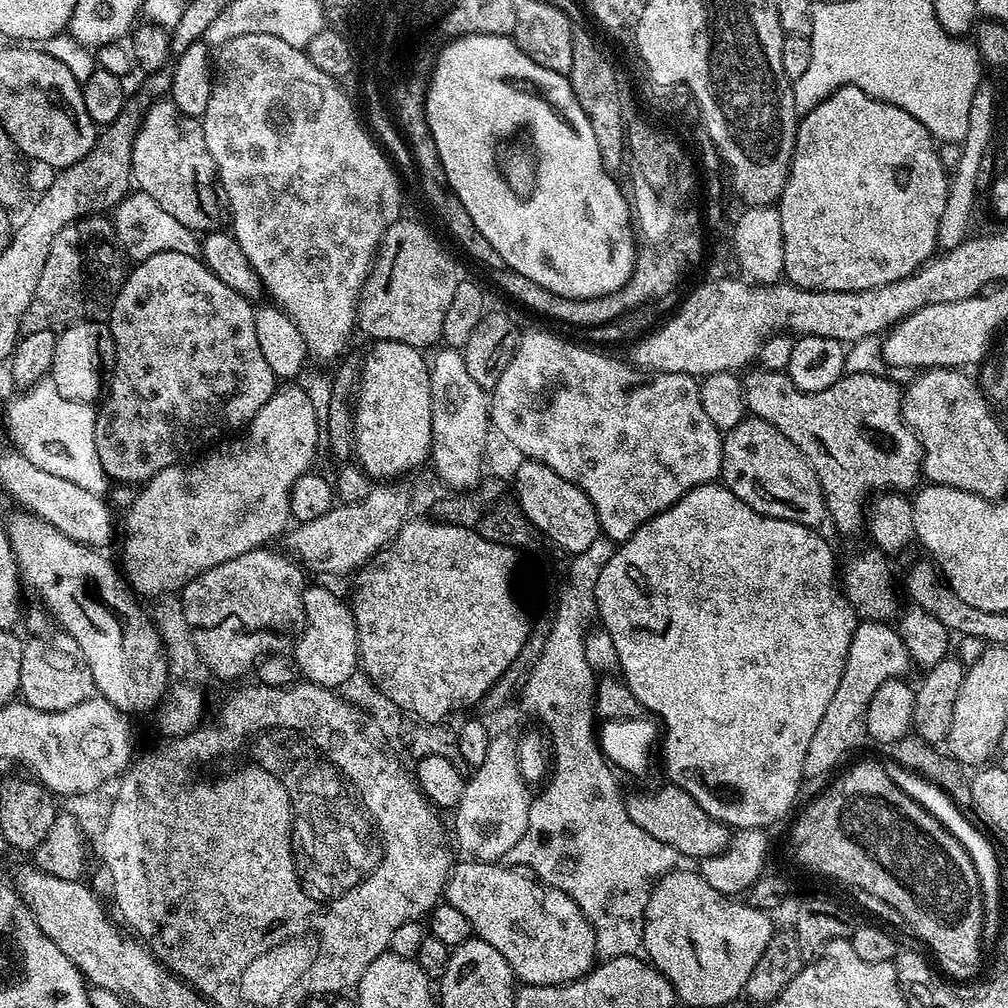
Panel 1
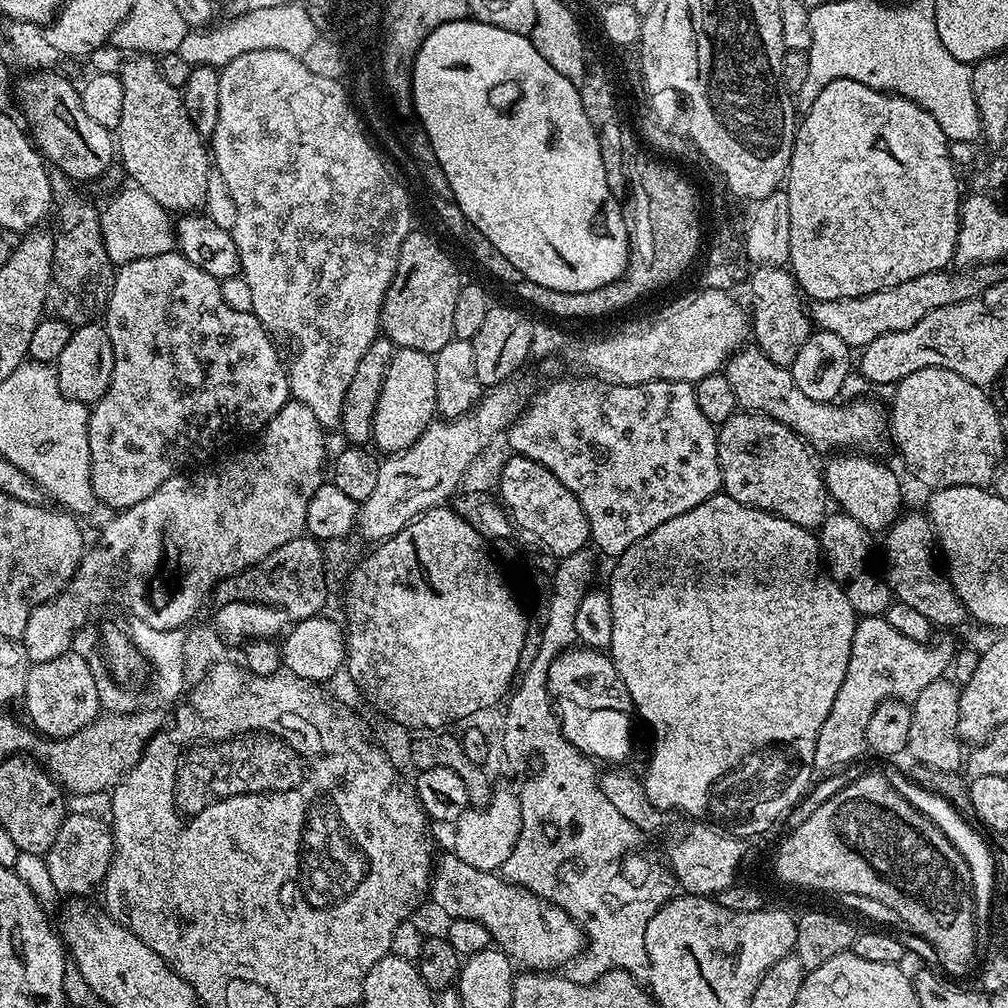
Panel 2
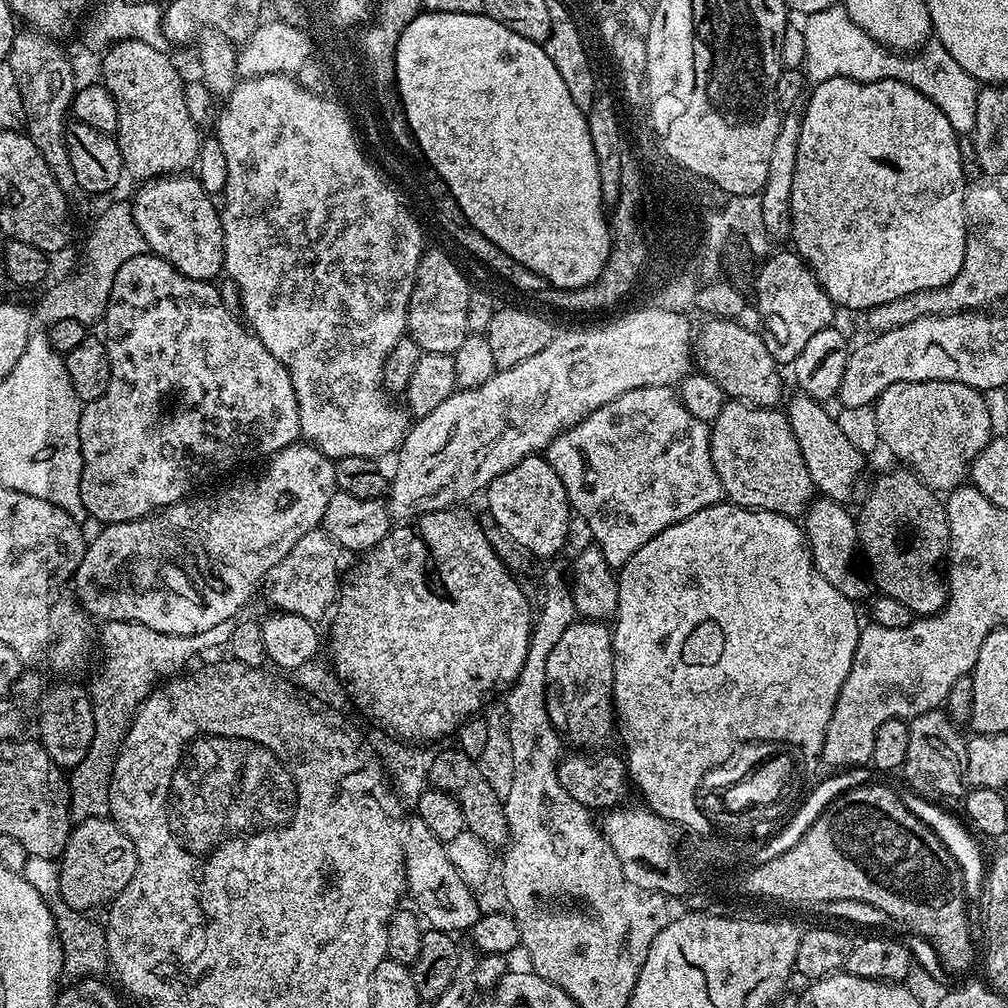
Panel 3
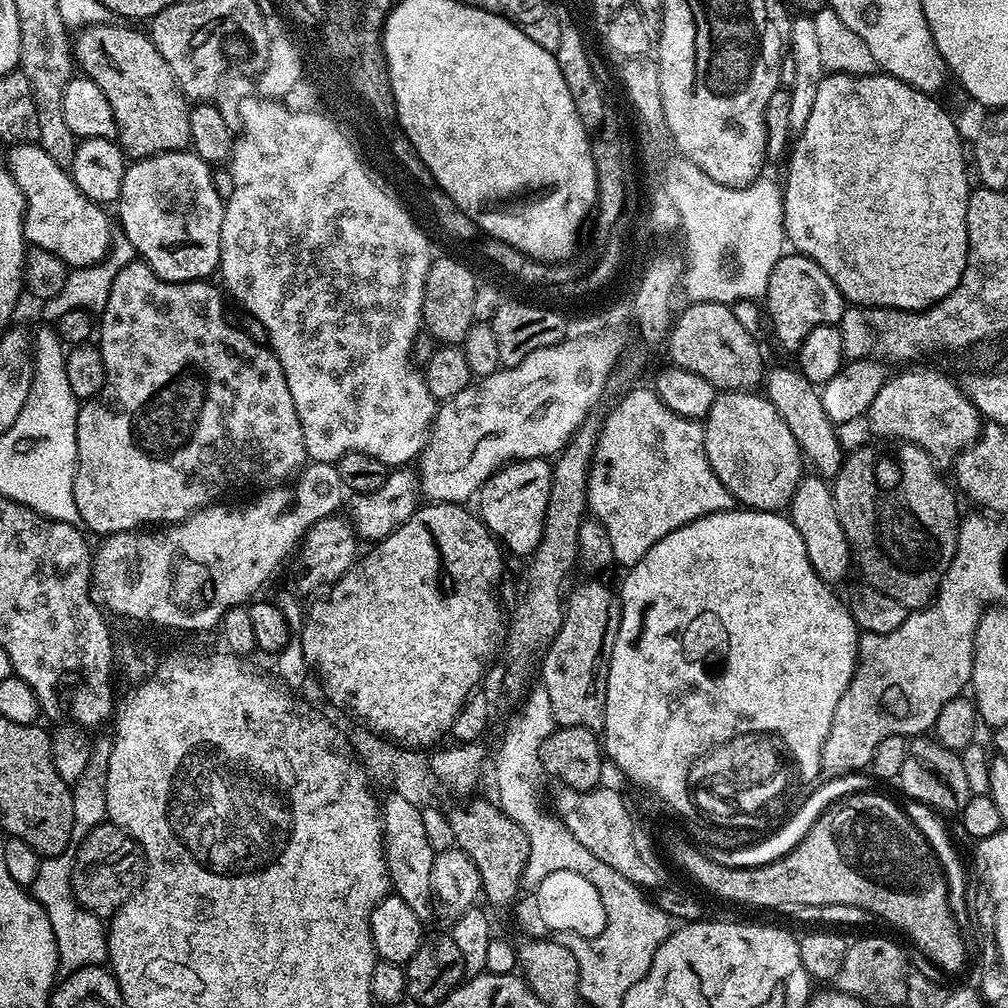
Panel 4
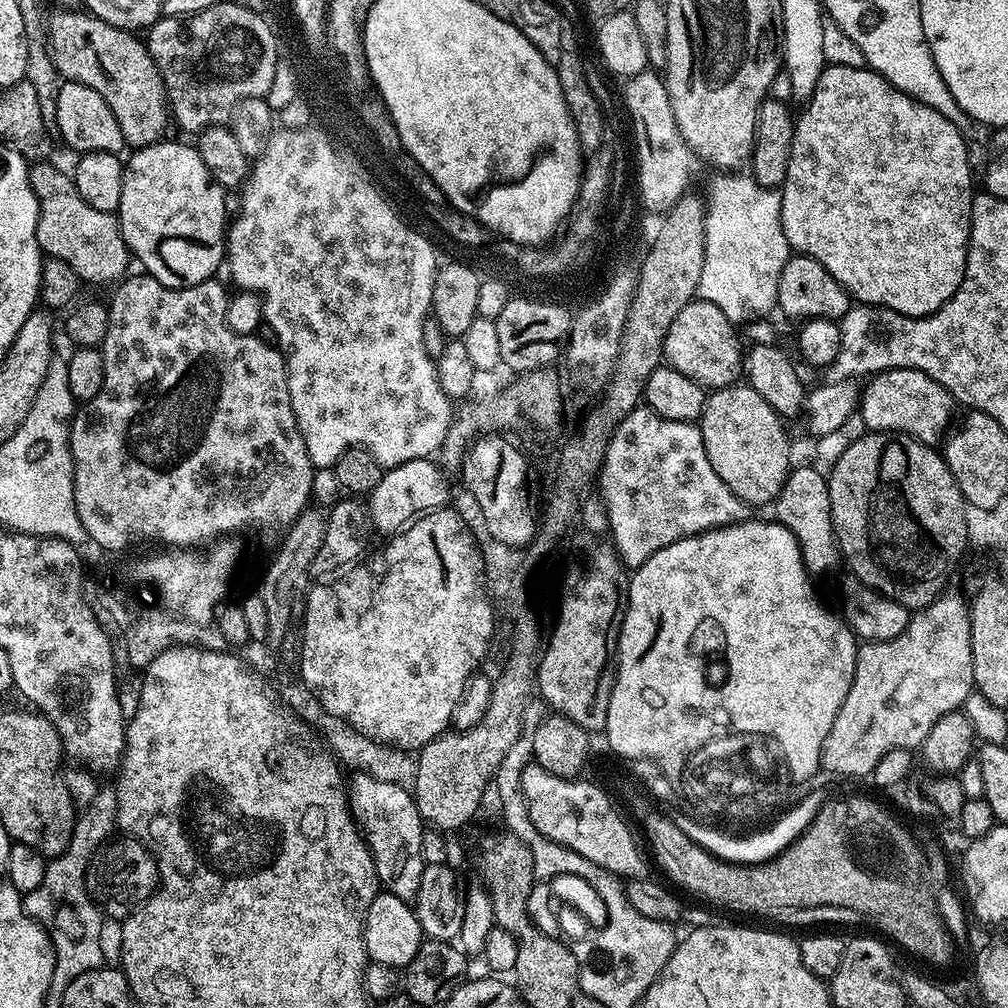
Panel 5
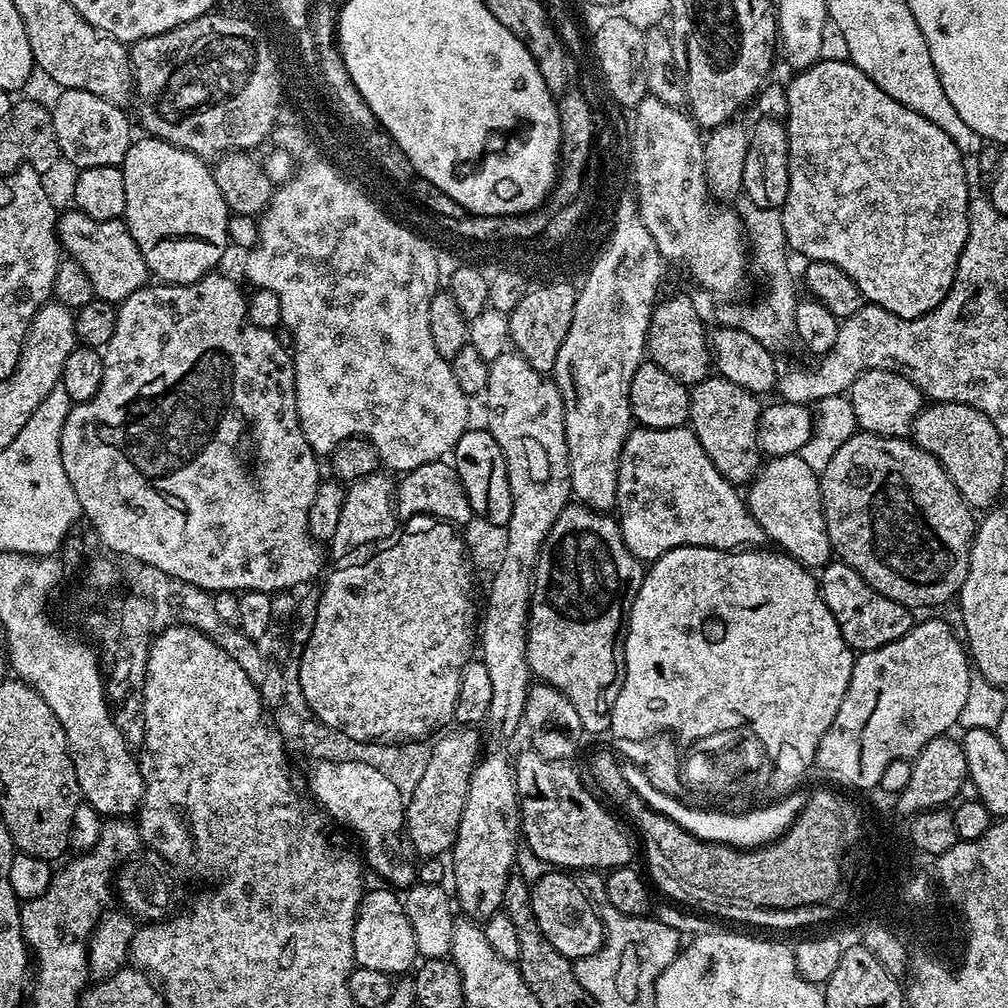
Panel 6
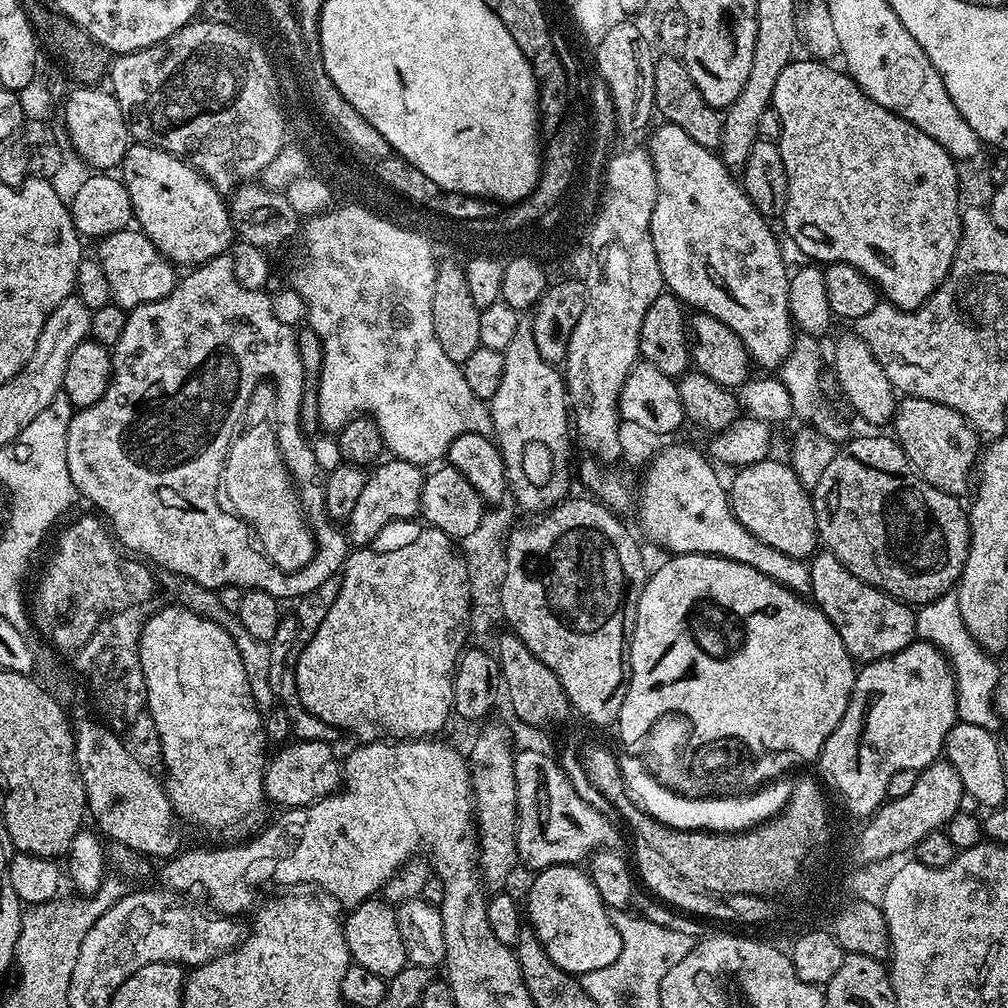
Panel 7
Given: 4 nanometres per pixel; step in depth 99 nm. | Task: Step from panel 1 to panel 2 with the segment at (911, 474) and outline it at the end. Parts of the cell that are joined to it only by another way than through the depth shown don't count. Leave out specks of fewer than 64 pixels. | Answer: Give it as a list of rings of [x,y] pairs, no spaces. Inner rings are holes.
[[[745,346],[739,352],[732,353],[723,374],[734,389],[734,398],[741,409],[761,412],[763,416],[782,422],[787,428],[797,432],[801,440],[813,449],[821,448],[827,454],[837,450],[871,453],[871,448],[879,446],[884,432],[886,436],[889,431],[889,417],[885,409],[883,412],[874,401],[852,400],[849,404],[840,404],[841,402],[806,398],[806,394],[798,390],[798,382],[794,382],[791,371],[770,362],[770,358],[766,358],[766,354],[762,354],[762,350],[755,346]]]

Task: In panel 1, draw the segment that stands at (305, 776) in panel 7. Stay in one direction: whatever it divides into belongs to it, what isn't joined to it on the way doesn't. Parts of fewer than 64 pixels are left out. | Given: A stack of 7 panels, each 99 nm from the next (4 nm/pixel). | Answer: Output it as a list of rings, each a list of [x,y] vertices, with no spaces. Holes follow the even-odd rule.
[[[471,858],[465,861],[465,864],[457,863],[448,877],[446,903],[462,910],[473,933],[479,939],[490,942],[490,946],[494,946],[494,950],[498,950],[498,954],[506,958],[513,976],[521,985],[569,984],[581,980],[592,971],[598,960],[596,935],[590,922],[580,913],[580,907],[566,893],[557,888],[550,888],[543,882],[537,882],[531,875],[500,862]]]

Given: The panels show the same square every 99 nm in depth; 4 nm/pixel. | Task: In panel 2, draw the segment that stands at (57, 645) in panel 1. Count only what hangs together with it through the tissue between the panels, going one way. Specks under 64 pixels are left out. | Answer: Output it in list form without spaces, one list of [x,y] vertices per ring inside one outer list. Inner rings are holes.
[[[69,650],[48,662],[32,664],[28,669],[23,704],[32,719],[31,727],[41,737],[59,738],[82,730],[102,712],[89,657]]]

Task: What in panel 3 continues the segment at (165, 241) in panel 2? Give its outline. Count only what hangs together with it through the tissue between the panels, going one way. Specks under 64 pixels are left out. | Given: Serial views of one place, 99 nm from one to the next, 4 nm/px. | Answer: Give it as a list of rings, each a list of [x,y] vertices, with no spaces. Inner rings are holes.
[[[127,203],[112,204],[96,220],[92,233],[88,236],[88,249],[84,252],[84,265],[69,280],[56,284],[40,301],[34,305],[34,316],[41,325],[62,322],[62,318],[74,318],[74,322],[82,322],[86,326],[99,325],[104,319],[104,311],[108,305],[108,291],[112,288],[114,274],[122,266],[122,262],[130,262],[130,258],[141,255],[146,245],[138,226],[132,217],[132,209]]]

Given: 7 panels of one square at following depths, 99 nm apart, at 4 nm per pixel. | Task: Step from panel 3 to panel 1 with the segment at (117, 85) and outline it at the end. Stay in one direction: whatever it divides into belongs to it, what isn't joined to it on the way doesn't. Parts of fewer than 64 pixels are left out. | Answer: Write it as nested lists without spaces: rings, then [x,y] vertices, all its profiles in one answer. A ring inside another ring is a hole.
[[[160,98],[147,105],[133,140],[132,180],[139,191],[154,198],[166,214],[171,214],[190,231],[207,234],[217,227],[222,204],[218,199],[216,163],[208,153],[204,125],[197,117],[182,114],[170,98]]]

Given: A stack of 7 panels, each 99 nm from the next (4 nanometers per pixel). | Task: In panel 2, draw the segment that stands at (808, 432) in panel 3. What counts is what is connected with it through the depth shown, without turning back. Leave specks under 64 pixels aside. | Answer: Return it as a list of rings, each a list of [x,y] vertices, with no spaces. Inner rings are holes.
[[[836,454],[827,465],[823,465],[824,484],[828,487],[828,495],[834,501],[835,507],[839,511],[845,512],[854,522],[862,522],[862,526],[867,532],[873,534],[883,533],[891,524],[902,515],[905,507],[904,496],[900,493],[900,480],[884,464],[879,464],[868,454]]]

